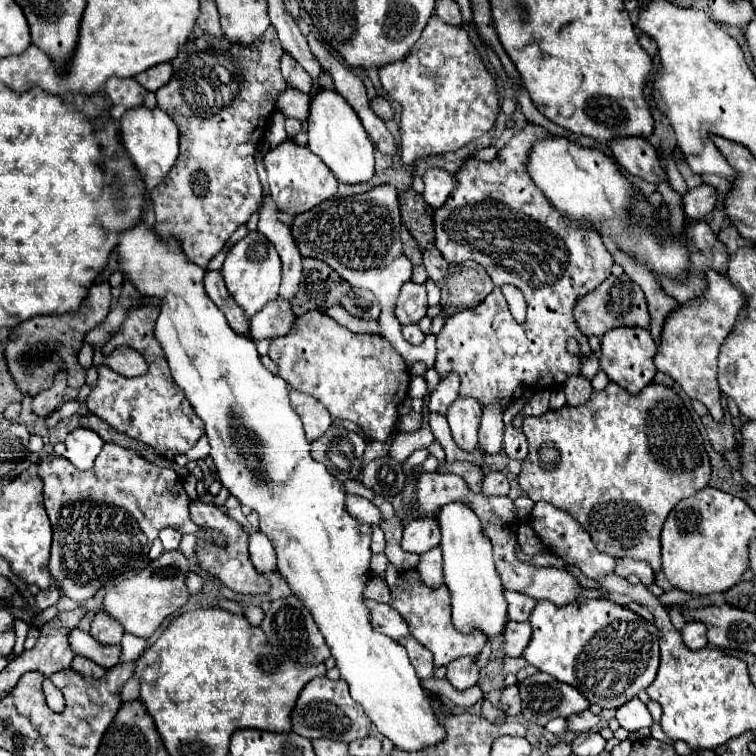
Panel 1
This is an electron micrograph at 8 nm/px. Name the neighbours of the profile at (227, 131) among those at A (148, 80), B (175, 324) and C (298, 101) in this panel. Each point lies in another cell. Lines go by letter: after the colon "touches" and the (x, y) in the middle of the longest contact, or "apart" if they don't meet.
A: touches (167, 80)
B: touches (179, 249)
C: touches (277, 97)

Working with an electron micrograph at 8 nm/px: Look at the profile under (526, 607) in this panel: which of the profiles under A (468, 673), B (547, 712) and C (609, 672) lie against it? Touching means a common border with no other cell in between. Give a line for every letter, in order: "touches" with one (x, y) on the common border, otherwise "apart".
A: apart
B: apart
C: touches (532, 611)

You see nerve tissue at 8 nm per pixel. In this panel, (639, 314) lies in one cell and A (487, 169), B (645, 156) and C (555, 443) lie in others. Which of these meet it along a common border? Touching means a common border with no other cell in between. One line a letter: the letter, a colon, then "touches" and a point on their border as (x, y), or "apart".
A: touches (579, 300)
B: apart
C: apart

